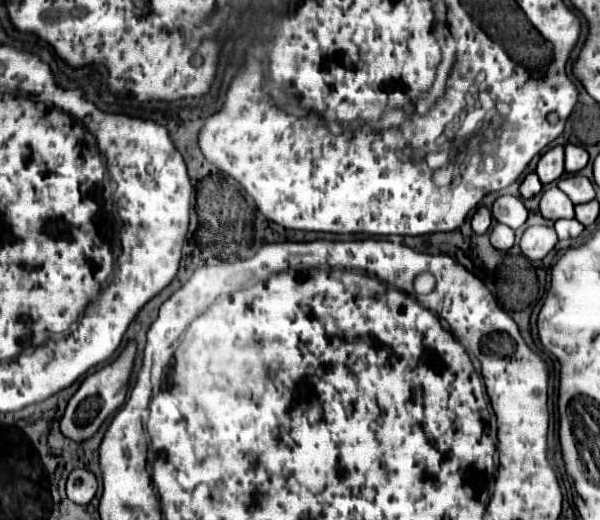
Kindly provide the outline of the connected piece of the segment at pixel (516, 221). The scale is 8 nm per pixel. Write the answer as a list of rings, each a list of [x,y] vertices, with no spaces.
[[[504,195],[504,197],[496,199],[496,203],[492,205],[492,215],[500,223],[504,223],[504,225],[508,225],[512,229],[518,229],[528,219],[528,211],[526,211],[522,199],[510,197],[510,195]]]

